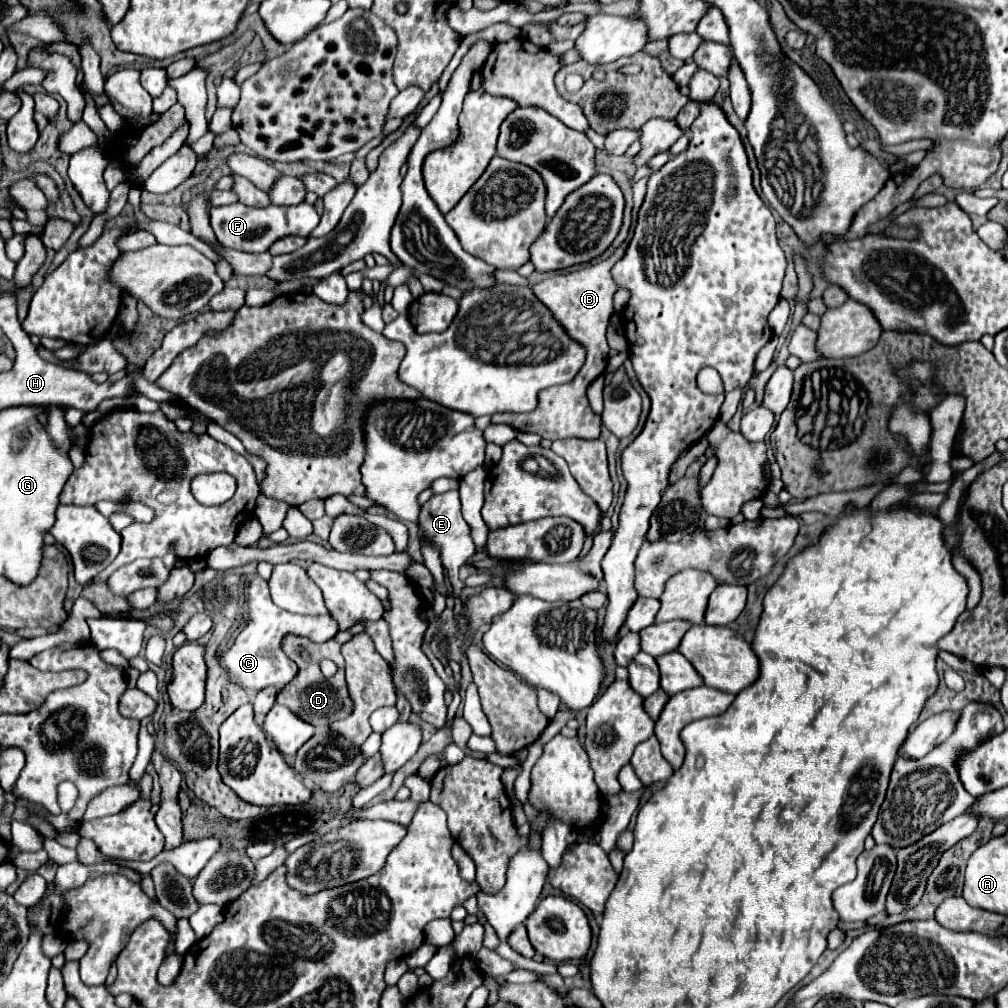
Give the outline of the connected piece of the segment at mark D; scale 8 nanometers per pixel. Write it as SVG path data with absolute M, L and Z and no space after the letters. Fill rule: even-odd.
M285 636L283 638L283 644L281 644L281 648L283 648L283 652L287 654L287 656L291 656L293 660L295 660L295 664L299 666L299 672L297 672L297 676L285 686L285 688L281 688L279 690L279 696L277 696L277 704L283 704L283 706L287 706L287 708L291 708L291 712L295 712L295 716L299 716L301 720L305 720L305 722L309 722L309 724L313 724L313 726L329 726L333 720L341 720L341 718L347 718L349 714L351 714L351 710L353 710L353 702L351 702L351 698L349 698L349 694L347 694L347 682L345 682L345 660L343 660L343 656L341 656L341 652L339 652L339 642L335 642L335 640L327 640L327 642L323 642L323 644L317 644L317 642L311 642L311 640L307 640L307 638L303 638L303 636ZM297 646L303 646L309 654L311 654L311 662L305 662L305 660L301 660L299 656L297 656ZM321 660L333 660L337 666L339 666L339 670L337 670L337 674L333 676L333 678L325 678L323 674L321 674L321 668L319 668L319 662Z

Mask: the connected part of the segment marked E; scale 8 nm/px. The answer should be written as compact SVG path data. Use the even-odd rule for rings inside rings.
M449 490L445 494L431 496L429 502L421 506L421 514L419 514L417 526L419 526L419 532L421 532L421 540L439 550L441 562L447 568L447 576L449 576L449 582L451 582L451 588L453 588L455 594L459 594L466 586L477 586L478 583L484 582L486 577L490 579L490 575L486 574L472 575L463 582L457 578L457 570L465 564L465 560L469 556L475 554L475 544L473 544L473 538L471 538L471 528L463 520L461 502L459 502L459 492L457 490Z

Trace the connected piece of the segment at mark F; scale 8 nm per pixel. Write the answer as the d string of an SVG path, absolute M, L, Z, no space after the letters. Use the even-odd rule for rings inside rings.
M241 202L229 206L211 208L211 228L217 240L225 248L241 250L241 252L267 252L269 246L283 236L303 236L307 238L311 230L319 224L319 214L311 204L297 206L267 206L267 208L251 208Z

